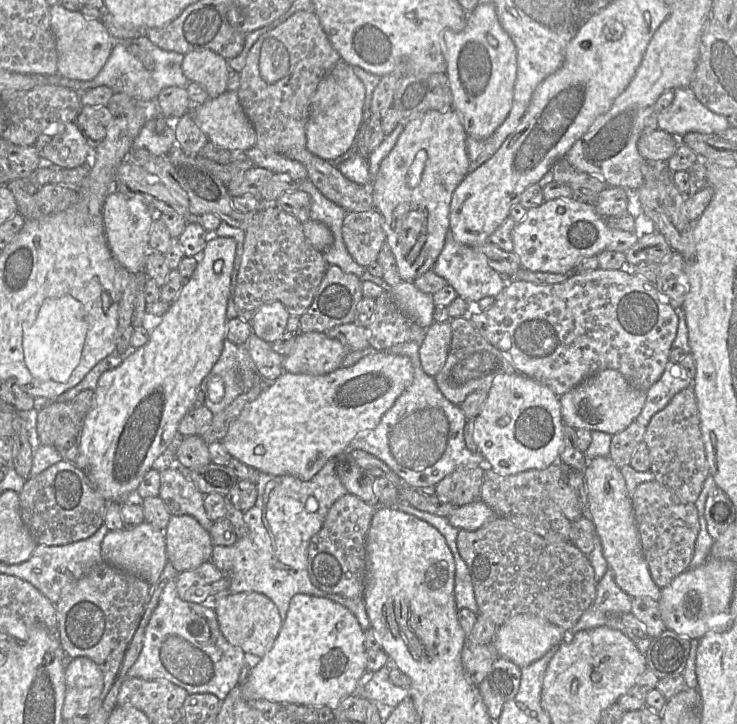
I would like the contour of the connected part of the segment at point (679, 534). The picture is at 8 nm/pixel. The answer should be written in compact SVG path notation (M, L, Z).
M655 480L638 485L632 495L632 506L651 577L663 589L690 568L700 530L696 505L685 502L673 490Z

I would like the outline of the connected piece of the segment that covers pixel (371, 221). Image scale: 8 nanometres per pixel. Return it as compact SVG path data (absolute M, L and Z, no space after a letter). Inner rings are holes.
M375 210L347 212L342 225L342 236L351 257L363 267L377 261L386 240L381 214Z

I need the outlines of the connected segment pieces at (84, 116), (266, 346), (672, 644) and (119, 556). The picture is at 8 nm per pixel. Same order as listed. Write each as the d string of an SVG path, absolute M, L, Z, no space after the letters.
M82 106L76 117L76 123L94 145L103 140L114 118L106 106Z
M255 333L251 334L245 343L259 374L267 382L275 381L283 372L283 360L285 356L275 352L271 343L263 341Z
M666 629L652 639L646 653L647 667L659 678L683 675L691 649L691 638Z
M144 521L132 529L109 530L101 543L104 561L122 571L137 575L150 585L158 582L168 562L164 531Z

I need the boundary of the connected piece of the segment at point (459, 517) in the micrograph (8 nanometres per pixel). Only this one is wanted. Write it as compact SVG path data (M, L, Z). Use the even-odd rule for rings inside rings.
M480 498L464 506L456 506L447 517L452 526L468 531L481 528L494 518L498 517Z

